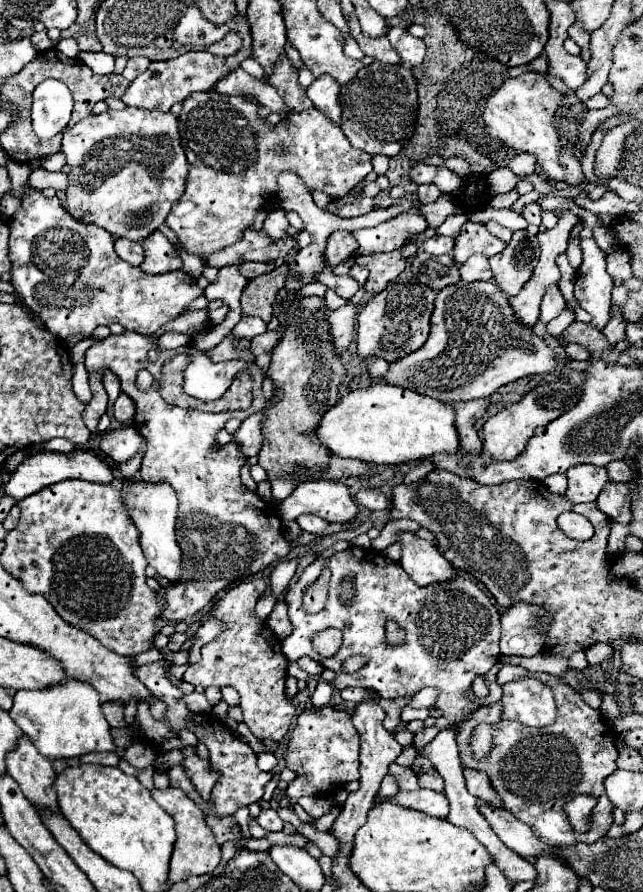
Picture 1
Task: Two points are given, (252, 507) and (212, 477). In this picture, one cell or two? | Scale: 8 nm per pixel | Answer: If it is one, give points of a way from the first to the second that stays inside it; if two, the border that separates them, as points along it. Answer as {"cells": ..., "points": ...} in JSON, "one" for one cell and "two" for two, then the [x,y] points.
{"cells":"one","points":[[232,495]]}

